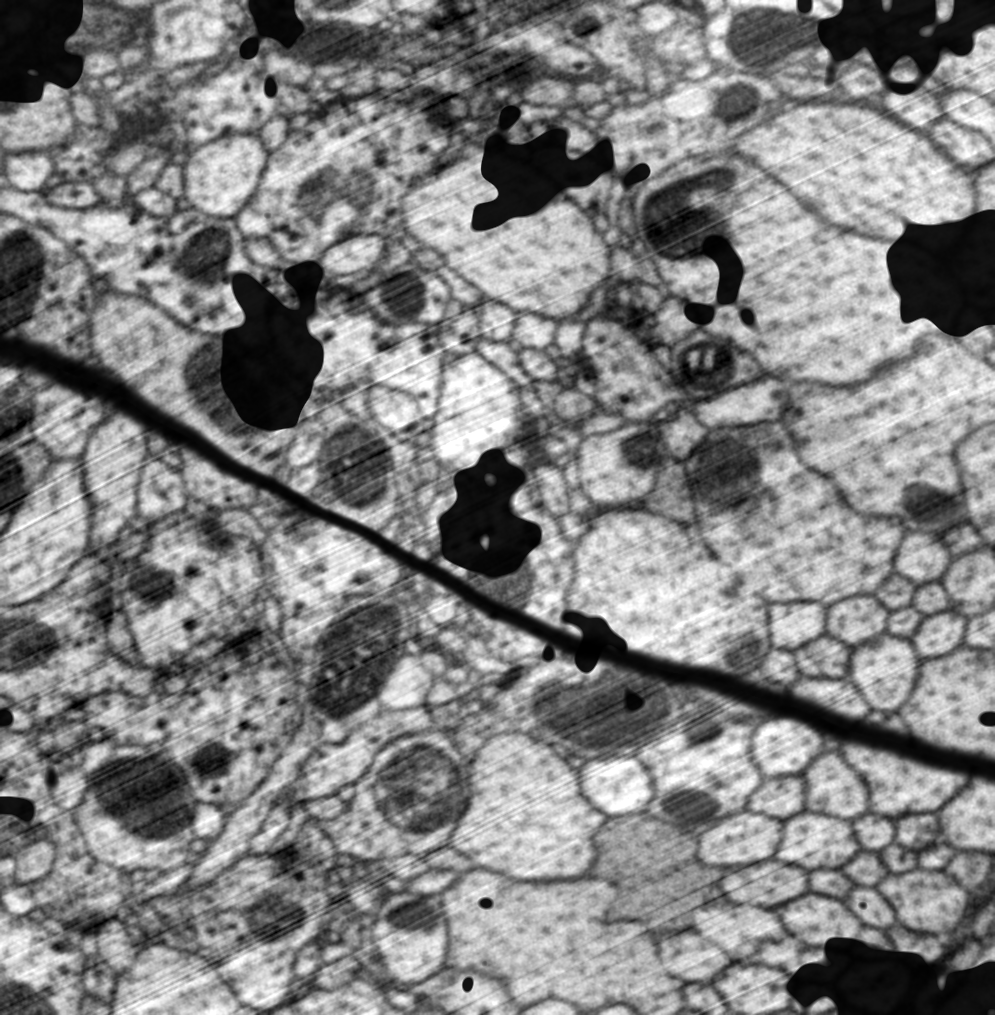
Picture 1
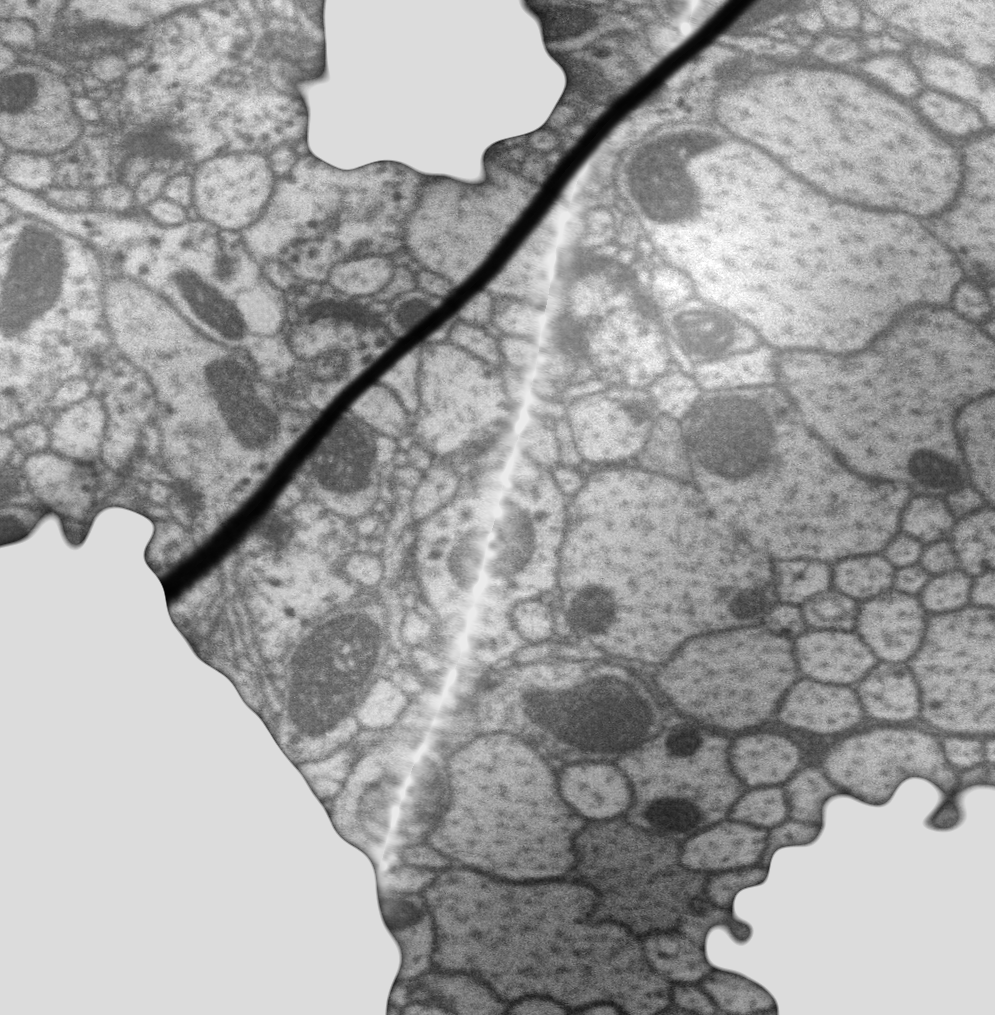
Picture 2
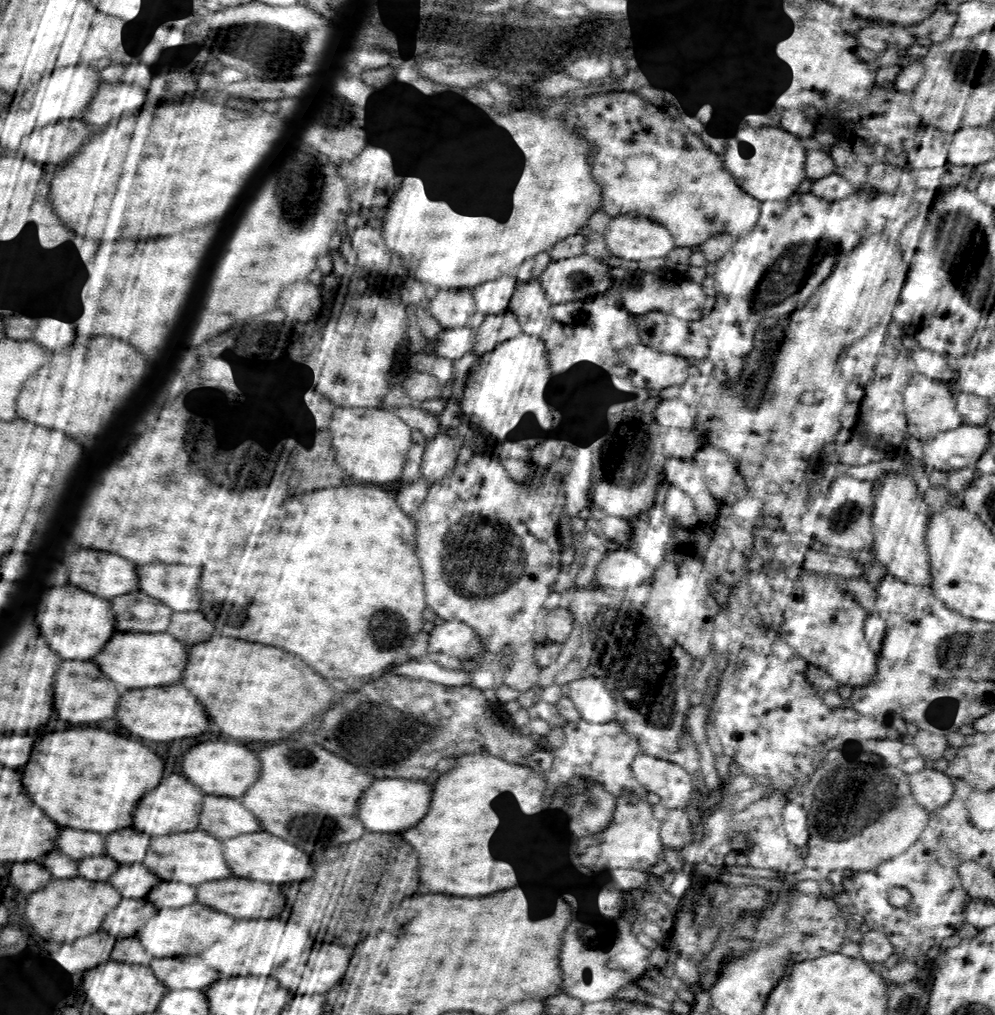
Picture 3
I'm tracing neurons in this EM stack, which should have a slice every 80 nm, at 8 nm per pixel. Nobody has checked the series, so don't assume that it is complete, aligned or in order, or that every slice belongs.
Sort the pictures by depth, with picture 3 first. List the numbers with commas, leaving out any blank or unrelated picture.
3, 2, 1

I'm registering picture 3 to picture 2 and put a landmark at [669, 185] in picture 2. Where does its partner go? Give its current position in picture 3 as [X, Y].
[287, 194]

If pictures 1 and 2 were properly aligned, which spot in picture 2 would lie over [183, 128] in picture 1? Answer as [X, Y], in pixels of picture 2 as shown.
[195, 137]

